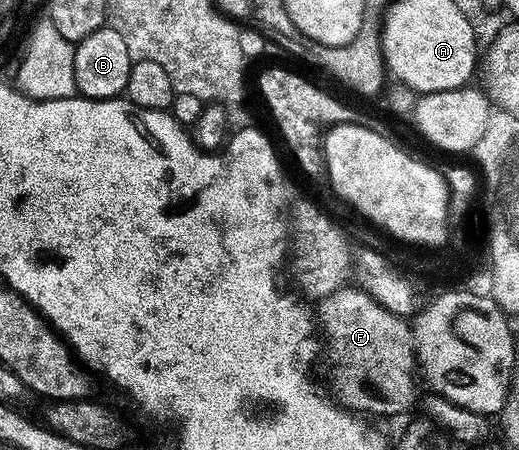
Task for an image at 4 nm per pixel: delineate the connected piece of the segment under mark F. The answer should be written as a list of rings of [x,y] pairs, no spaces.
[[[347,284],[326,295],[319,306],[322,307],[316,310],[316,318],[321,333],[322,330],[326,333],[326,354],[330,357],[330,378],[334,381],[333,393],[337,401],[355,412],[365,412],[367,415],[404,413],[418,394],[419,375],[416,373],[411,323],[405,317],[394,315],[381,307],[371,294],[354,284]]]

